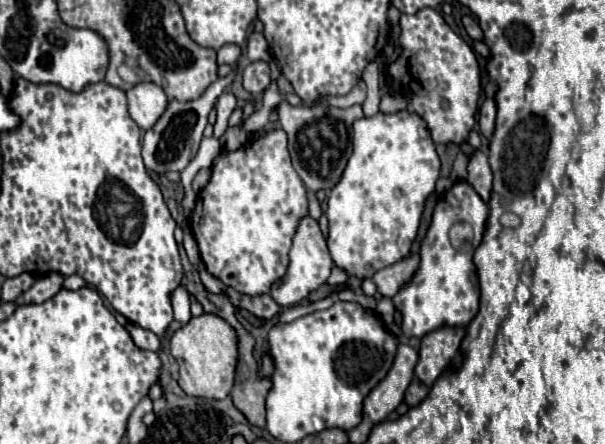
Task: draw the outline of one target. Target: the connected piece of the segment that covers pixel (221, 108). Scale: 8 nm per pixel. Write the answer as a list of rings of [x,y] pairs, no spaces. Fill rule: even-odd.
[[[221,97],[219,101],[217,101],[217,105],[215,105],[215,111],[217,111],[217,123],[215,123],[215,139],[219,139],[223,133],[225,133],[225,129],[227,129],[227,119],[229,119],[229,115],[233,113],[233,109],[235,109],[235,103],[237,101],[231,101],[231,97]]]

